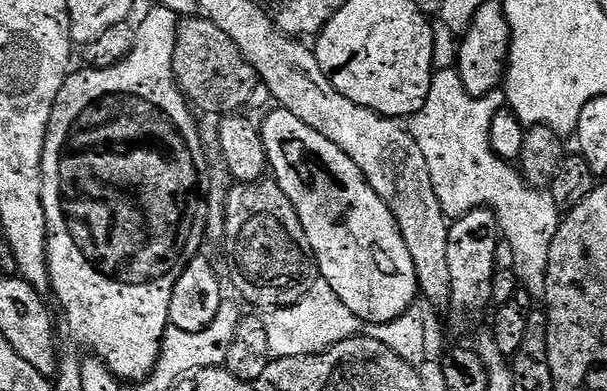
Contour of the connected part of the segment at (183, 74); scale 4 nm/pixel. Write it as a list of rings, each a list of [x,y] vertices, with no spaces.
[[[187,16],[178,21],[173,74],[185,94],[191,90],[249,90],[255,94],[259,86],[257,73],[239,52],[238,45],[218,25],[204,16]]]

